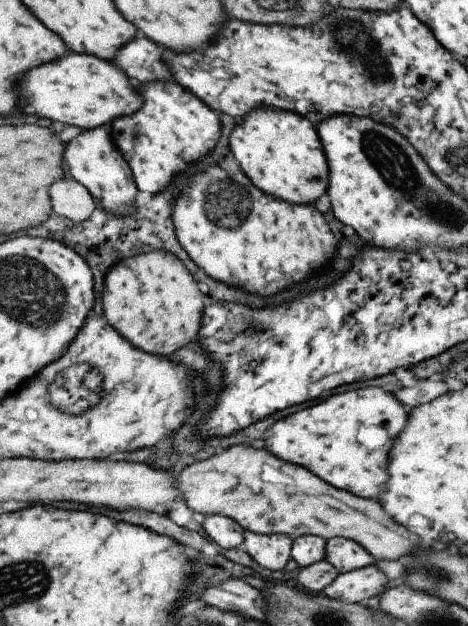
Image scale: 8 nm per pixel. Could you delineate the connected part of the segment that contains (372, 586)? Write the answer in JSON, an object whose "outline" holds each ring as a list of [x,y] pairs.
{"outline":[[[375,564],[337,574],[337,578],[321,590],[321,594],[351,604],[364,603],[368,598],[381,596],[389,580]]]}

